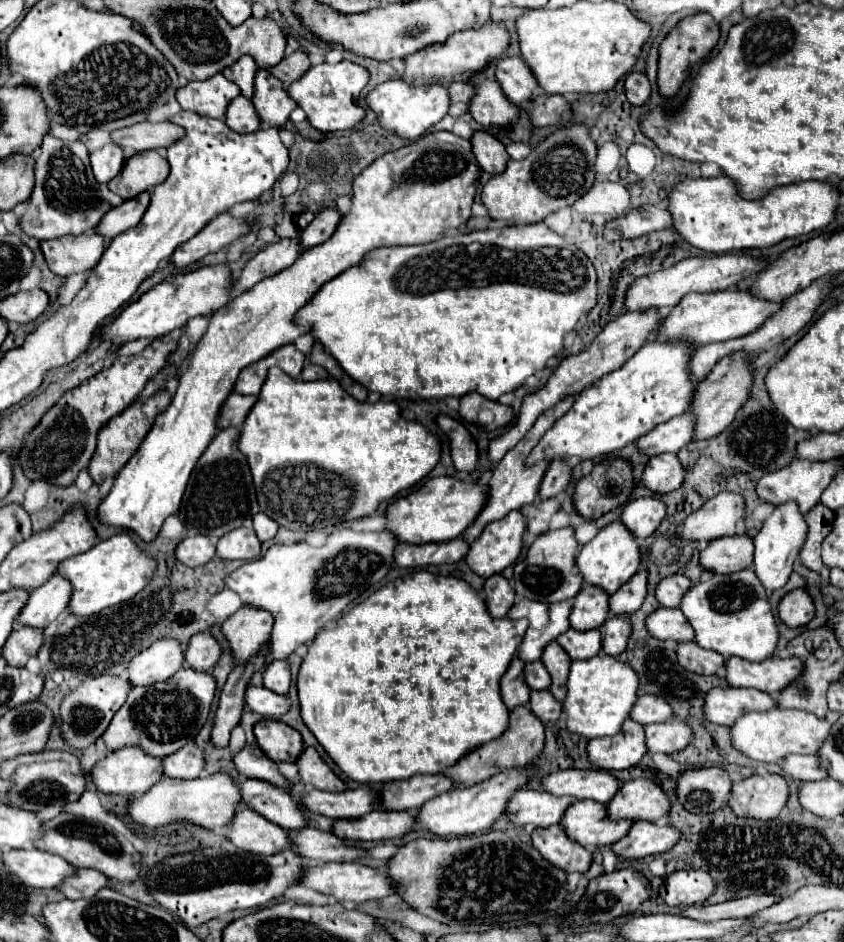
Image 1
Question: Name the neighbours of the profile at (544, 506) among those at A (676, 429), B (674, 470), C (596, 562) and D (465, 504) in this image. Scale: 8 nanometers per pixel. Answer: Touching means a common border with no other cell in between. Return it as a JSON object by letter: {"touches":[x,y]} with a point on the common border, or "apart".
{"A":"apart","B":"apart","C":"apart","D":"apart"}

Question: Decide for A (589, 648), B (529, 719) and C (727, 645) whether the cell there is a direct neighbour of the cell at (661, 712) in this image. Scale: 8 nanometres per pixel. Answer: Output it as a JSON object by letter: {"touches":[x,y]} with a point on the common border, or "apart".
{"A":"apart","B":"apart","C":"apart"}

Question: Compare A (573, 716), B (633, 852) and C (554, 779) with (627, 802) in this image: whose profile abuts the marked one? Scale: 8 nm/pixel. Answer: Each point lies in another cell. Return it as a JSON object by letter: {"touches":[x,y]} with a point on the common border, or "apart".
{"A":"apart","B":{"touches":[648,821]},"C":{"touches":[615,793]}}

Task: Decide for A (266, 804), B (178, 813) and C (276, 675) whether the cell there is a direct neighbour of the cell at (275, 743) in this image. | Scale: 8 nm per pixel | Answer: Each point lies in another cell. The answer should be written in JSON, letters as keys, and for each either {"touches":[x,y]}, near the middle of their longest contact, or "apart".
{"A":"apart","B":"apart","C":"apart"}

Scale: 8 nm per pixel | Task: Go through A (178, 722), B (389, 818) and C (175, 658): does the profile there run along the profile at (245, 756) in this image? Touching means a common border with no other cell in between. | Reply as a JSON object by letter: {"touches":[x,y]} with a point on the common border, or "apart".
{"A":"apart","B":"apart","C":"apart"}

